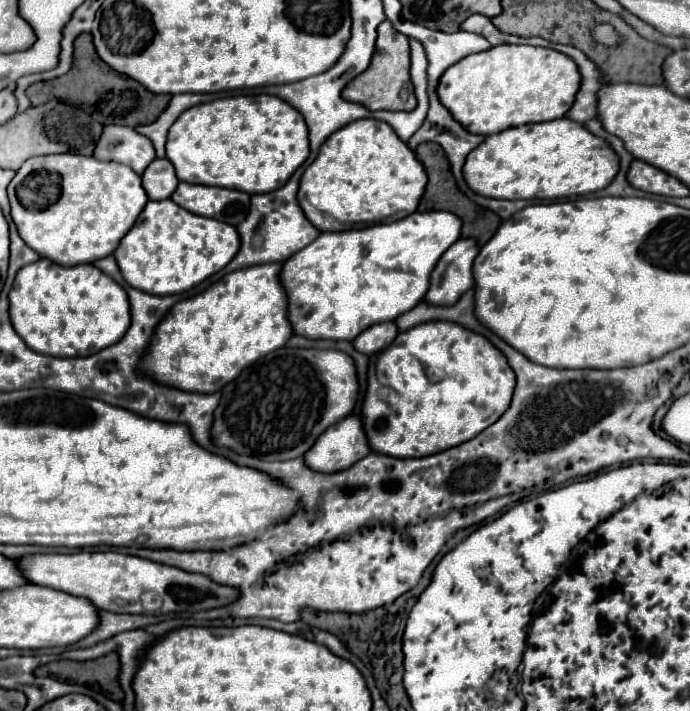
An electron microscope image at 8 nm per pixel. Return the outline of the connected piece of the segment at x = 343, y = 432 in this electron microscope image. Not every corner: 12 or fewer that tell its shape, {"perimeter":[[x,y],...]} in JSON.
{"perimeter":[[348,415],[316,439],[304,463],[318,473],[352,467],[370,447]]}

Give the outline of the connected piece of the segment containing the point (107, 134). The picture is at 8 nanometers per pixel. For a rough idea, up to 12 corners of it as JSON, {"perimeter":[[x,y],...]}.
{"perimeter":[[106,125],[94,157],[132,167],[138,175],[156,159],[148,137]]}

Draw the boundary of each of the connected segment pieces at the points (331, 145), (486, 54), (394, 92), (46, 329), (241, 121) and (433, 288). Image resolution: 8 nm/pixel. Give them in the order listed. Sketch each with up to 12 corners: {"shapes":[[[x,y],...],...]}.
{"shapes":[[[388,123],[324,141],[298,205],[318,231],[414,213],[428,177]],[[498,45],[448,67],[436,93],[470,133],[564,117],[570,57]],[[378,27],[370,67],[342,97],[370,111],[416,109],[408,37]],[[94,265],[18,271],[10,321],[42,355],[86,357],[130,325]],[[274,95],[186,109],[180,181],[270,193],[308,159],[304,117]],[[458,239],[432,271],[424,301],[454,305],[474,287],[478,245]]]}

